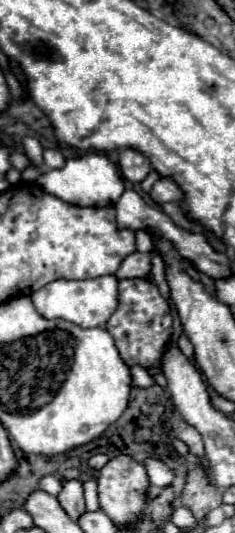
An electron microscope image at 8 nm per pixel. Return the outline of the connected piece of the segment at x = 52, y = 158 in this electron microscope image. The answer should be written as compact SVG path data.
M48 148L43 152L44 163L48 168L56 170L56 168L62 168L66 158L62 156L62 152L57 148Z

